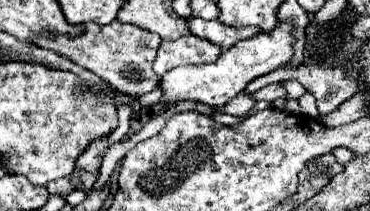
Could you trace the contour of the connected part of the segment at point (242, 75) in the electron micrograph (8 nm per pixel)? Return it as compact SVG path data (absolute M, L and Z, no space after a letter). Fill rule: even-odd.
M291 22L277 24L271 32L261 32L249 40L235 44L233 48L221 52L217 62L201 64L201 66L179 66L169 70L163 80L163 102L179 102L179 100L193 100L203 102L209 106L225 106L231 98L245 90L245 86L275 68L285 66L293 56L293 36L291 36Z

